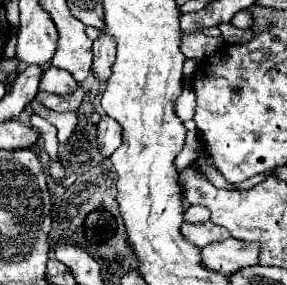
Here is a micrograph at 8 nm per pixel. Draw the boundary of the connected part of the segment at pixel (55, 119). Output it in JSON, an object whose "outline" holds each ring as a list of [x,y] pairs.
{"outline":[[[37,97],[29,103],[29,107],[31,107],[37,115],[41,115],[43,119],[47,119],[51,125],[57,127],[57,139],[59,139],[59,143],[65,143],[65,141],[71,137],[71,133],[73,133],[73,129],[75,129],[75,125],[77,125],[75,113],[71,113],[71,111],[69,111],[69,113],[57,113],[57,111],[45,109],[43,103],[39,103]]]}

